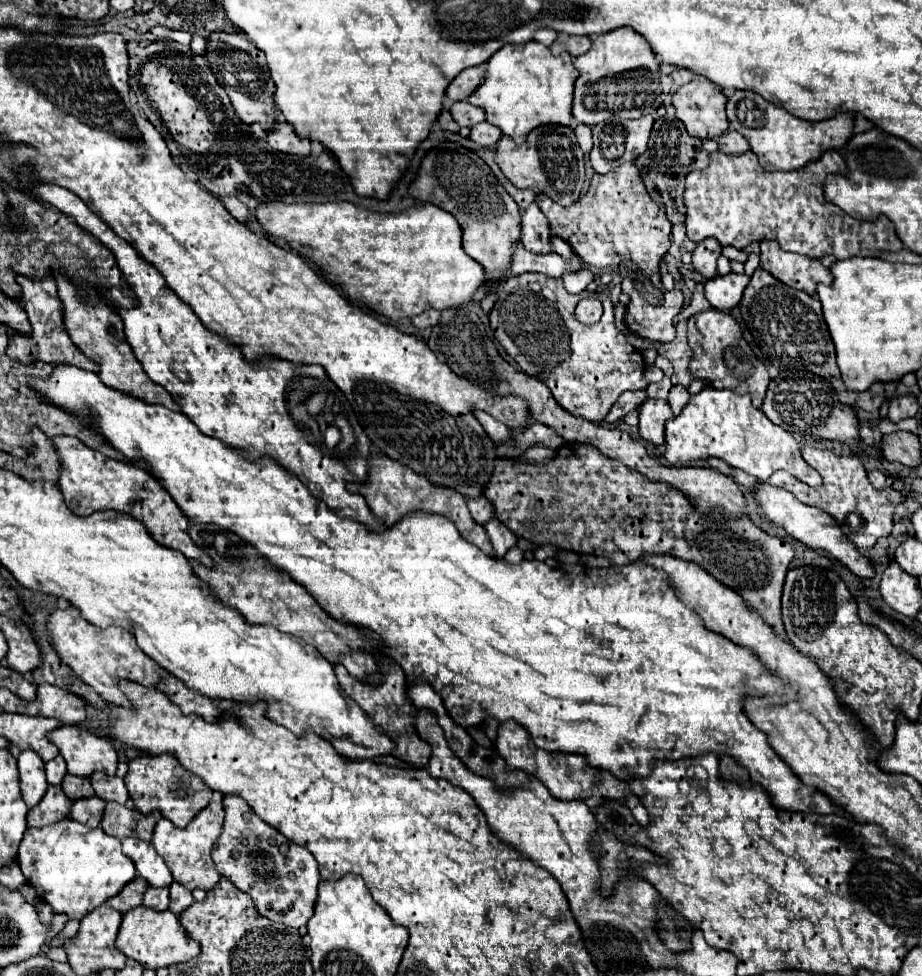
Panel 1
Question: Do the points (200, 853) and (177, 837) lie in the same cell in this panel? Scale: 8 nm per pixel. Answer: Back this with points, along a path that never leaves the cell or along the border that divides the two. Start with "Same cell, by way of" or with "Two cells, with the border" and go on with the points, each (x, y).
Same cell, by way of (202, 846), (189, 837)

